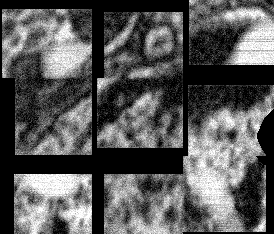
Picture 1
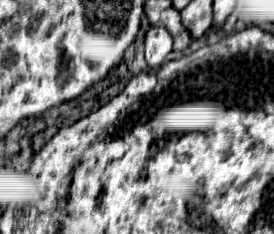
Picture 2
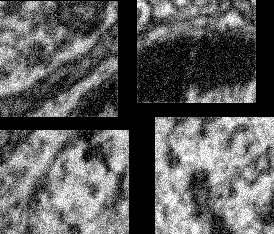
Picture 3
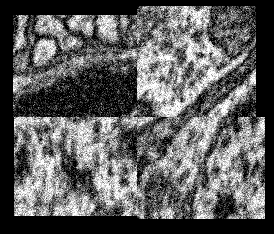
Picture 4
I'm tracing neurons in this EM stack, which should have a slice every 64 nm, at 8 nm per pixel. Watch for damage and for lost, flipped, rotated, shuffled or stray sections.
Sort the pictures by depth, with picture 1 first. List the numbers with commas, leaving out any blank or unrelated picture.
1, 2, 3, 4

